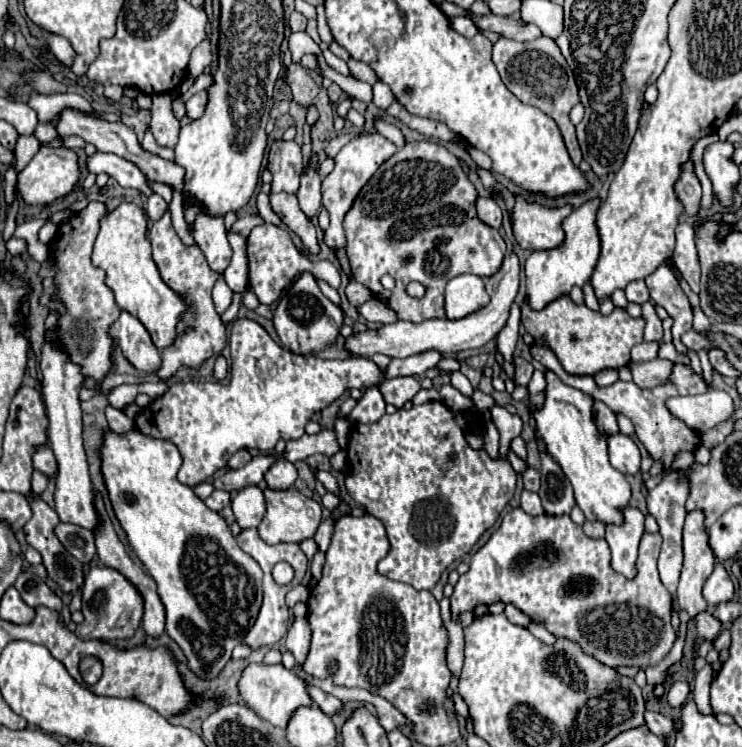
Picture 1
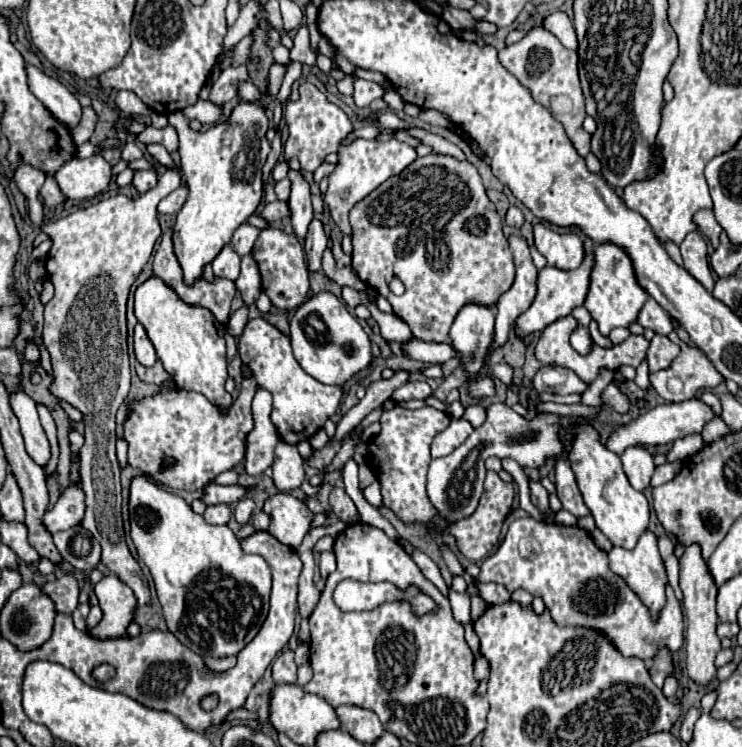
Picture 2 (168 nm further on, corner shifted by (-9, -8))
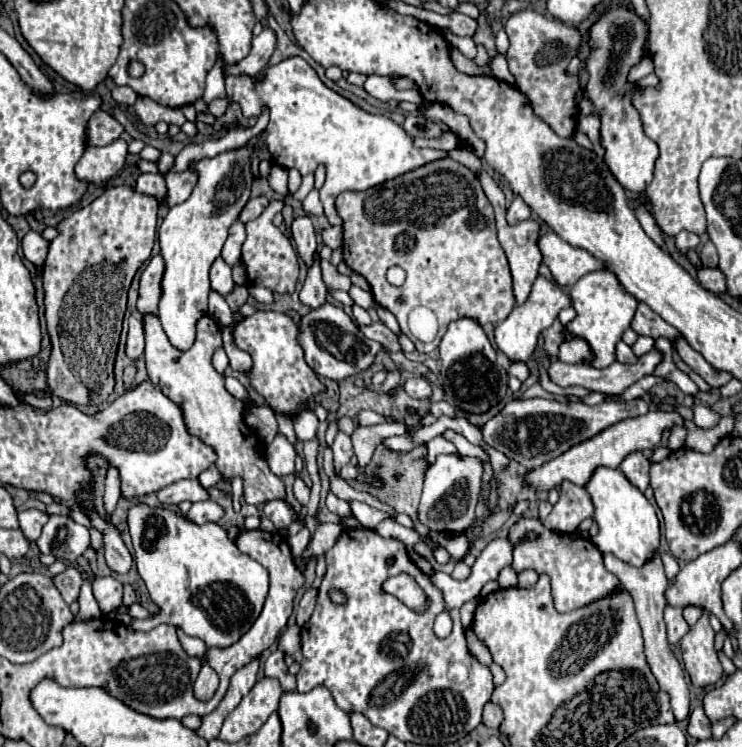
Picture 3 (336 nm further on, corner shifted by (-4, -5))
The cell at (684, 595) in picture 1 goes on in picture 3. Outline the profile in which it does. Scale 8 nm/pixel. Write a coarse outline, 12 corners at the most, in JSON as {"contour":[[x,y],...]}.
{"contour":[[685,607],[691,627],[681,639],[695,687],[715,685],[723,667],[709,613]]}

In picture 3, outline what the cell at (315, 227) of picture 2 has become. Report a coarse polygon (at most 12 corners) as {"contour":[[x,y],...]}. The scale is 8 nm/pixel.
{"contour":[[319,257],[299,291],[299,301],[309,309],[327,303]]}

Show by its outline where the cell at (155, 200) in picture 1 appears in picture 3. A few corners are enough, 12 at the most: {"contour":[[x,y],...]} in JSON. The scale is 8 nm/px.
{"contour":[[191,167],[167,171],[167,205],[183,203],[197,183]]}

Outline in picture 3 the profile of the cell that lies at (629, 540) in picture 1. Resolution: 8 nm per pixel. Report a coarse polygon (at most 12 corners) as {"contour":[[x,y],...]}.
{"contour":[[661,557],[605,567],[635,601],[647,663],[669,693],[675,721],[689,717],[689,687],[669,649]]}

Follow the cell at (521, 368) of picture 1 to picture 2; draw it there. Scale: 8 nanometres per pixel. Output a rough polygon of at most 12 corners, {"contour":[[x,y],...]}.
{"contour":[[542,366],[532,384],[536,392],[582,394],[588,388],[572,370]]}

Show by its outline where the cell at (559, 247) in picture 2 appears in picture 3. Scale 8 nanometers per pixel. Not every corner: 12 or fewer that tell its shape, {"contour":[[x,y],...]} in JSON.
{"contour":[[553,231],[539,239],[543,263],[563,291],[601,261]]}

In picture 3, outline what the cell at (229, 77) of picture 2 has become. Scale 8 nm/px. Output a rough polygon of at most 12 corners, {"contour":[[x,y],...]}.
{"contour":[[271,27],[253,37],[251,53],[227,73],[255,75],[277,47]]}

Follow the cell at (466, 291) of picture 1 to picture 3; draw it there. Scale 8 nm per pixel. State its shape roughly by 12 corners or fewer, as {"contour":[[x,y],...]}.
{"contour":[[449,323],[439,345],[445,401],[481,415],[507,395],[481,325]]}

